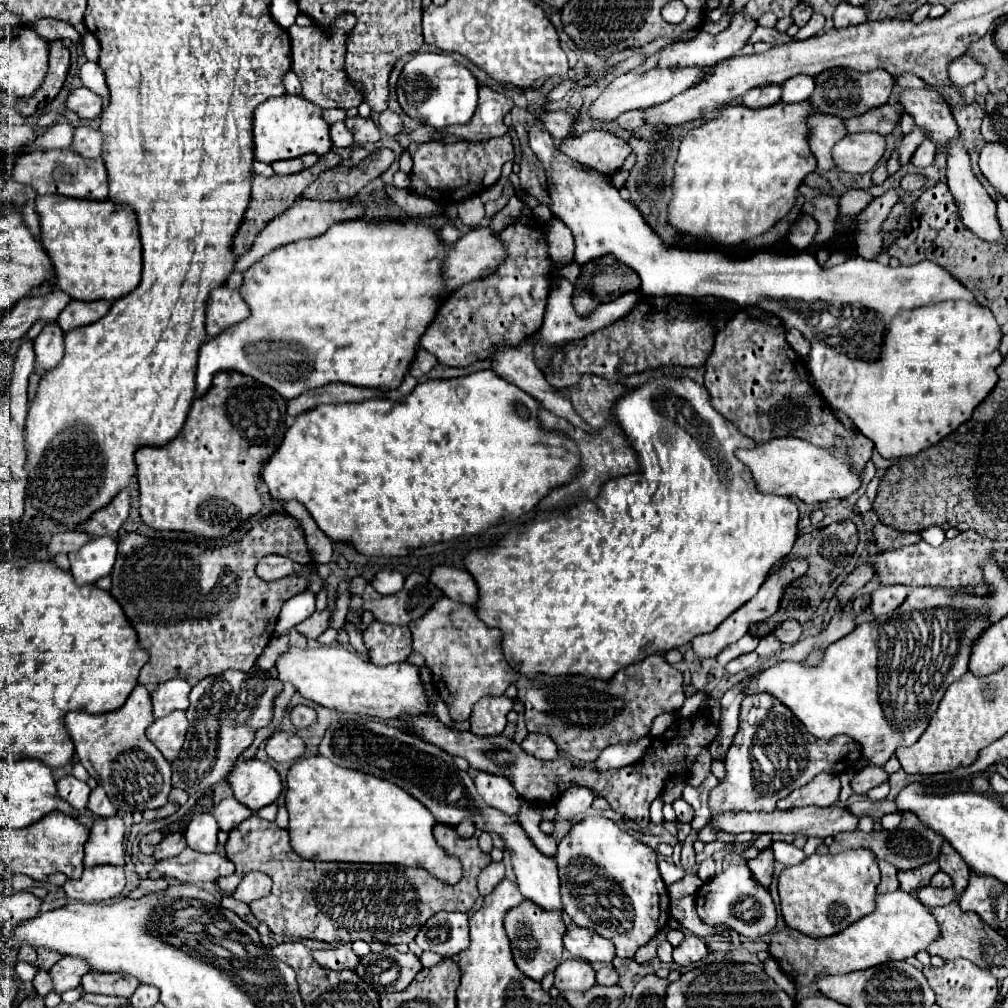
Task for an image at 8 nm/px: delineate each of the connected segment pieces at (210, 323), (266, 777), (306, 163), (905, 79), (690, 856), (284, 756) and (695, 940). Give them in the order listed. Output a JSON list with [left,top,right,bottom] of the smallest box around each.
[[206,286,248,338],[228,758,282,812],[272,154,318,174],[896,74,928,88],[682,838,696,868],[266,732,306,762],[674,934,708,966]]

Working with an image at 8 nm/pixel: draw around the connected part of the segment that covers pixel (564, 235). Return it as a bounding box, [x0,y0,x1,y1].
[546,218,574,266]

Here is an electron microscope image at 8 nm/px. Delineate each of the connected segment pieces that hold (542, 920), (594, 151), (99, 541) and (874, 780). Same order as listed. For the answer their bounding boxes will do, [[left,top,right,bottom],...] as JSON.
[[504,900,566,982],[560,128,632,176],[68,536,116,584],[850,766,888,794]]

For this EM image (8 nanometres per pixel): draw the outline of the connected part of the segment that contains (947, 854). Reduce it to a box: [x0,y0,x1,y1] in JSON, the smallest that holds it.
[938,842,970,896]

